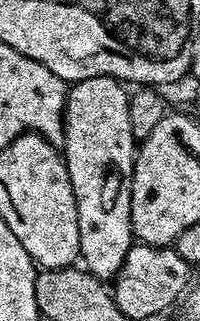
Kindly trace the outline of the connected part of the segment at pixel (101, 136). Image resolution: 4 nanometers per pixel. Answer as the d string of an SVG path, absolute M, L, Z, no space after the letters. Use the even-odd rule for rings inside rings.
M96 76L76 81L68 89L65 98L63 155L79 214L79 250L81 251L79 260L84 271L91 273L95 279L102 282L109 282L117 277L127 258L127 250L131 250L131 246L135 243L131 220L131 196L133 161L139 141L131 130L129 97L130 93L122 81L115 79L114 76Z

